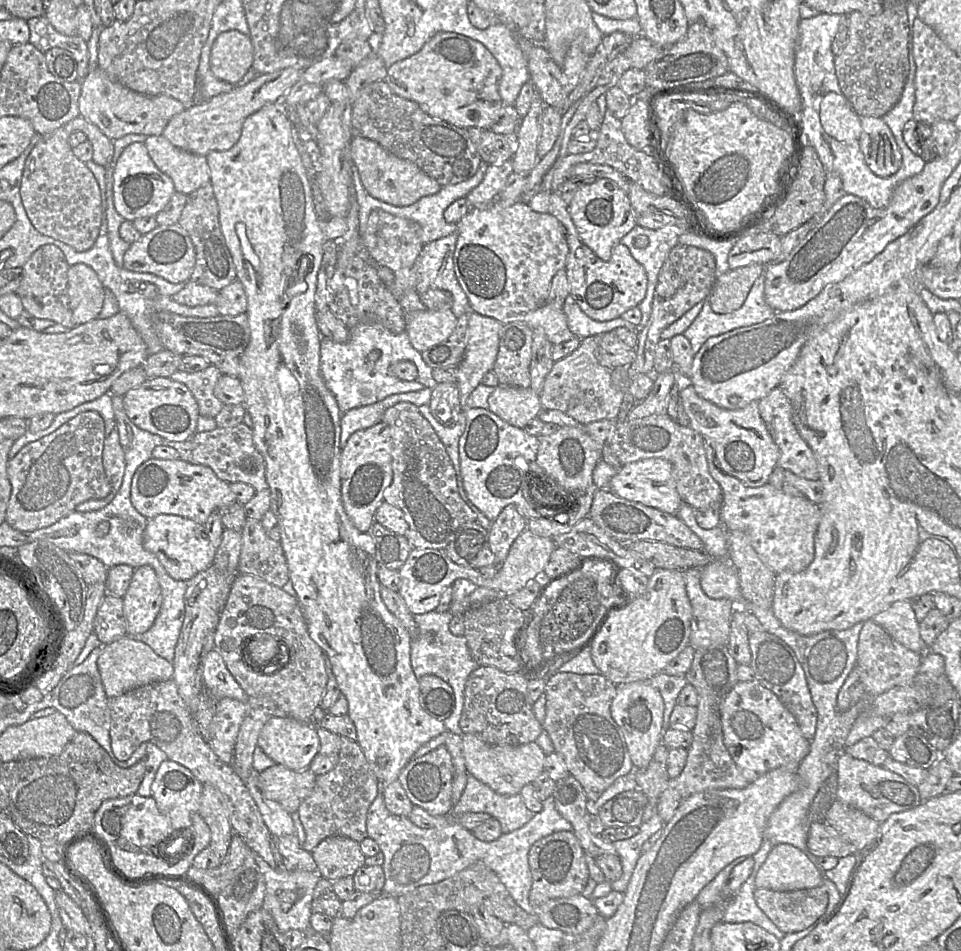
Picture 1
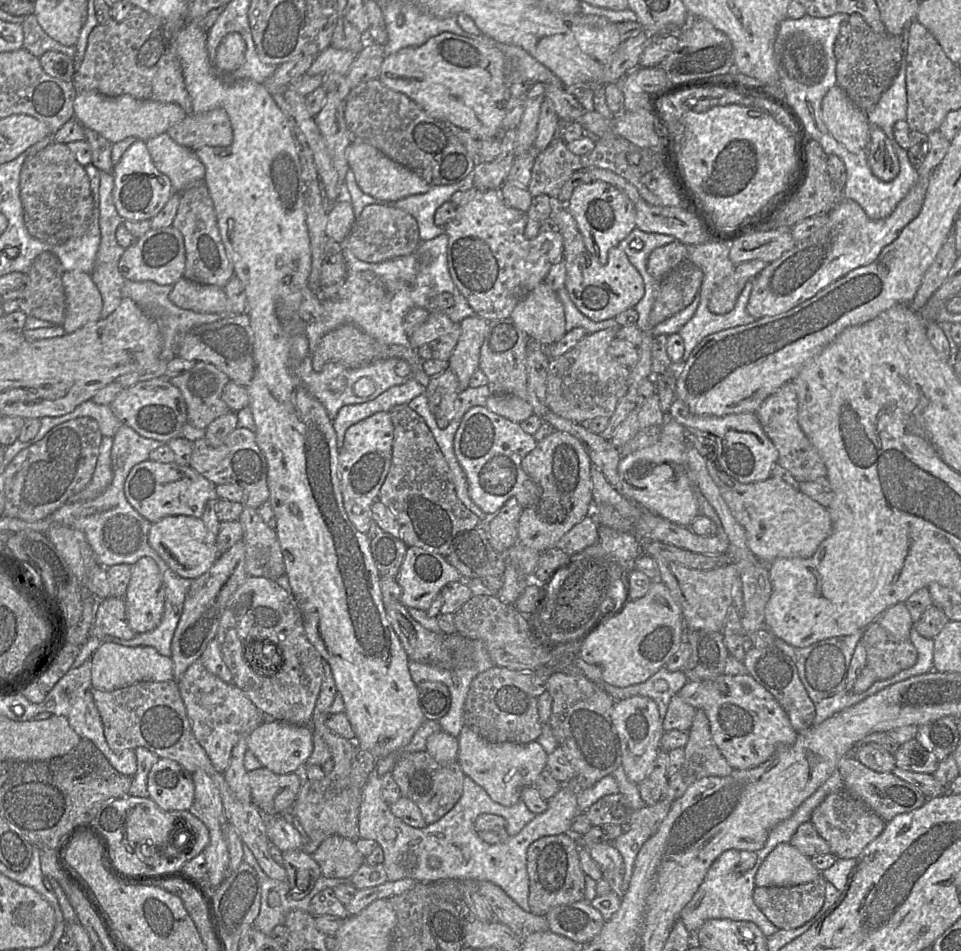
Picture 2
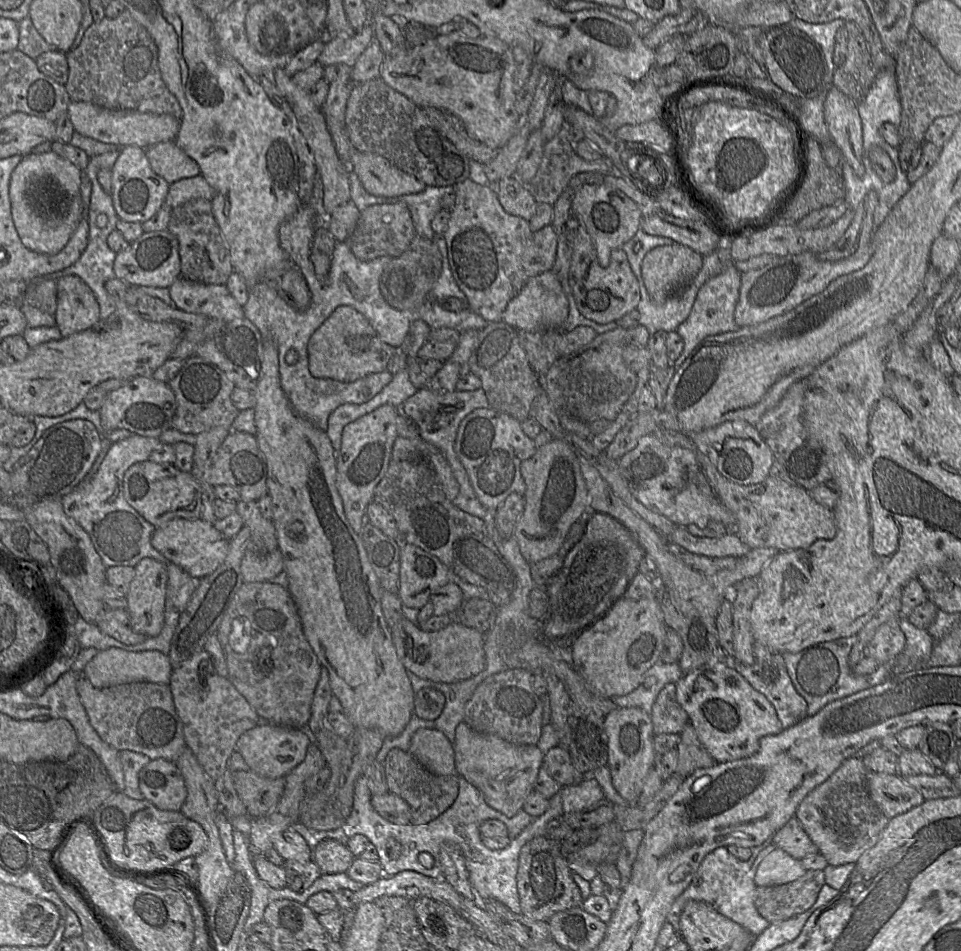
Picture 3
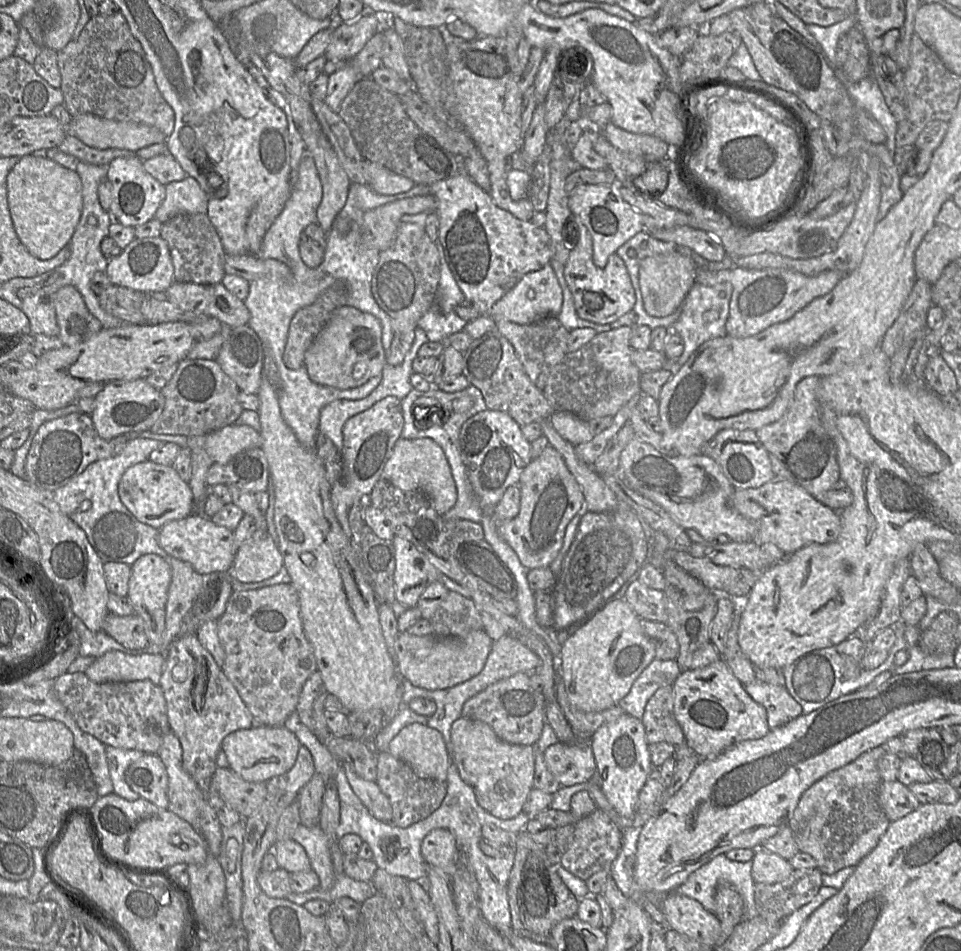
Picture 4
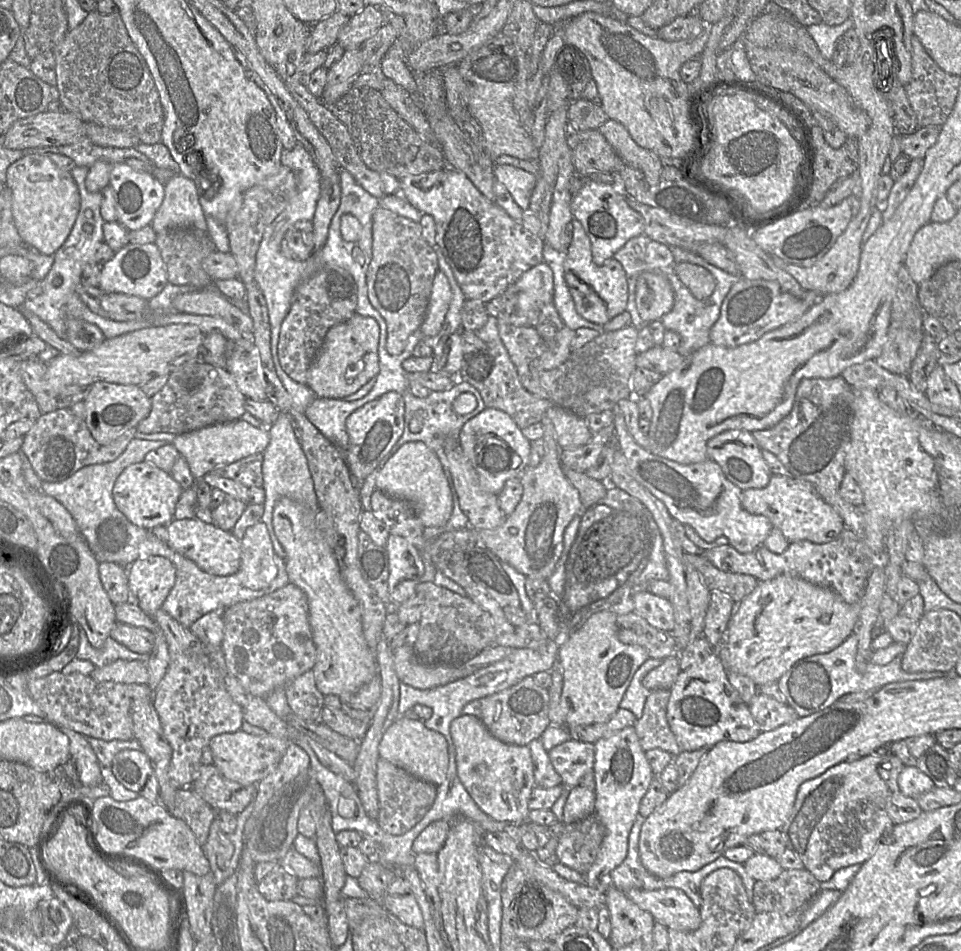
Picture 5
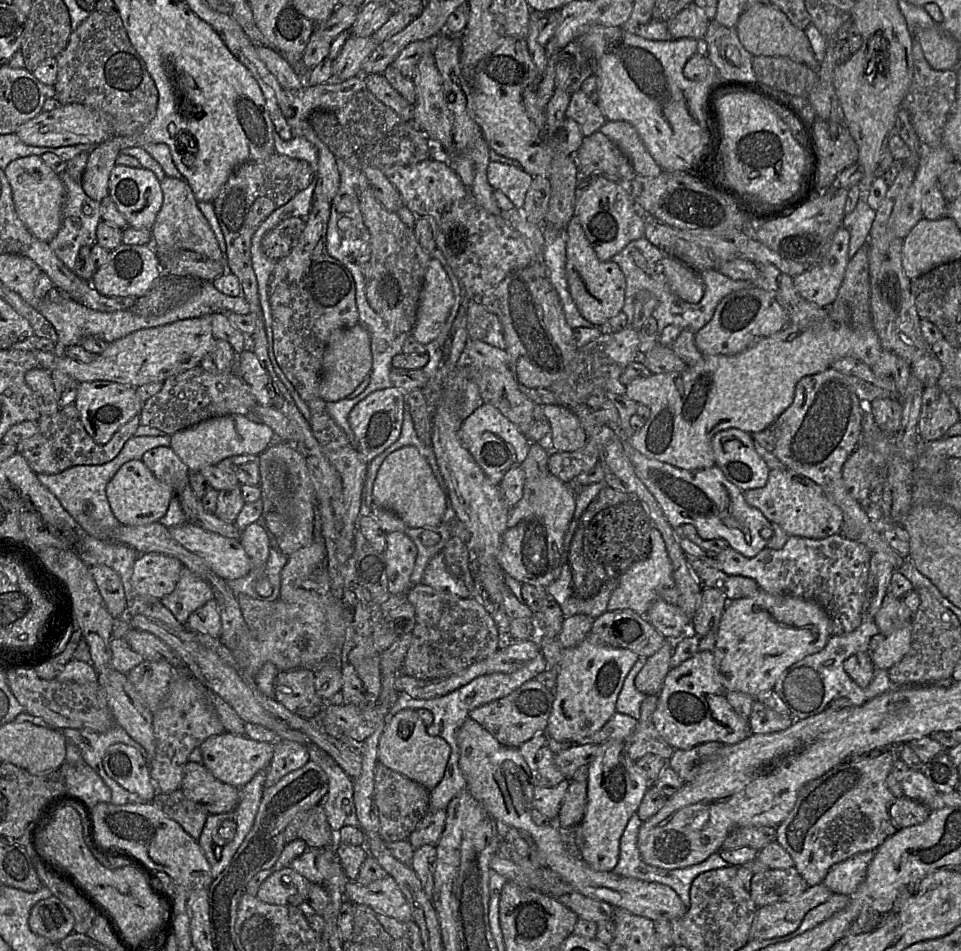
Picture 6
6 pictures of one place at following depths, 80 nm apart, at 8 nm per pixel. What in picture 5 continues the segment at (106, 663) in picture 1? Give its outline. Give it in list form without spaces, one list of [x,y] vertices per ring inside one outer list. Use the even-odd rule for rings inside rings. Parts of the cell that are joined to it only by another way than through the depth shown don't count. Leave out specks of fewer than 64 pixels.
[[[118,659],[104,666],[95,667],[90,676],[97,682],[148,684],[149,681],[147,663],[141,660]]]

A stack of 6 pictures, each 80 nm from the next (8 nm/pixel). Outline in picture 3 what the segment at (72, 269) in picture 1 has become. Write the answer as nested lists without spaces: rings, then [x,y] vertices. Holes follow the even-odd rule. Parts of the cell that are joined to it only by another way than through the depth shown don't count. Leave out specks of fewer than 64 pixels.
[[[76,275],[57,279],[56,326],[62,337],[93,326],[99,319],[99,304],[90,287]]]

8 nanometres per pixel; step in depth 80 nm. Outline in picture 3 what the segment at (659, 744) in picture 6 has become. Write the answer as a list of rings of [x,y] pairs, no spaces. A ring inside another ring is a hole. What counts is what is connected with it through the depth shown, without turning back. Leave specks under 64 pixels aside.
[[[667,684],[659,692],[650,713],[653,733],[680,734],[689,723],[686,711],[676,699],[675,684]]]

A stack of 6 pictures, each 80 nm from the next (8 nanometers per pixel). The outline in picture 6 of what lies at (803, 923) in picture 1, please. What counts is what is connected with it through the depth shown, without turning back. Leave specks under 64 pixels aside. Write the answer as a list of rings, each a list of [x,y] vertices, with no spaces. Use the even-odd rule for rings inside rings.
[[[795,867],[787,869],[768,868],[753,874],[750,894],[755,905],[760,908],[792,899],[808,887]]]

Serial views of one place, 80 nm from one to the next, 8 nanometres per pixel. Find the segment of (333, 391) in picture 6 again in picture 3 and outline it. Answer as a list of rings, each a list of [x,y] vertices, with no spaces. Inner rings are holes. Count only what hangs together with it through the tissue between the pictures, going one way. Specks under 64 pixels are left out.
[[[351,306],[338,307],[308,342],[309,370],[316,378],[353,382],[387,370],[397,348],[382,341],[368,319]]]

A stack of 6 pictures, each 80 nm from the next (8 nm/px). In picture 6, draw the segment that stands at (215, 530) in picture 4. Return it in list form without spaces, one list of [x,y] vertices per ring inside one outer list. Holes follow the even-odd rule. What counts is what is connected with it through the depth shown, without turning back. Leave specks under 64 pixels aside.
[[[189,522],[171,527],[169,531],[176,541],[190,552],[204,559],[213,572],[226,581],[244,577],[252,569],[250,558],[240,540],[222,536]]]

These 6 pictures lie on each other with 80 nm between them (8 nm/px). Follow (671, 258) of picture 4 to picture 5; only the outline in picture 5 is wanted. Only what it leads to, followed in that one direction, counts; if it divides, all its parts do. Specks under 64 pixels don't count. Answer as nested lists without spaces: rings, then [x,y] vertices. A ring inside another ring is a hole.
[[[643,272],[636,282],[636,307],[646,323],[660,320],[674,306],[674,291],[662,273]]]

